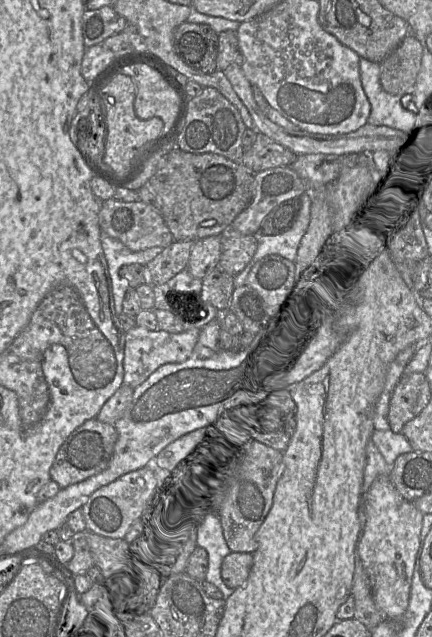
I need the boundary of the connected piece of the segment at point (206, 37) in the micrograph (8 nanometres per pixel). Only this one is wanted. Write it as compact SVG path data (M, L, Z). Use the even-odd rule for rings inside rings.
M189 22L179 25L174 31L174 49L196 71L218 72L219 35L209 25Z

